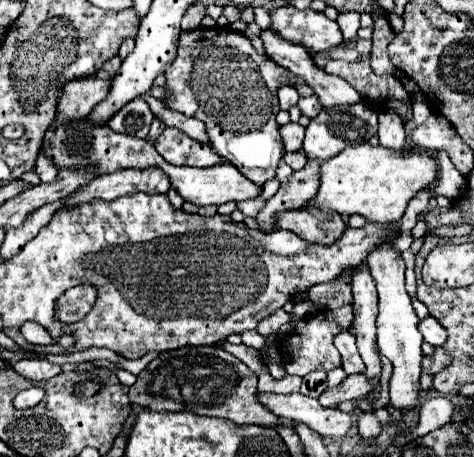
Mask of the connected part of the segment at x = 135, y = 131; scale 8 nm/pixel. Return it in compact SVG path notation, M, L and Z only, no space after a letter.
M136 97L126 107L122 107L118 115L112 117L112 121L108 121L108 127L116 133L146 139L152 119L154 119L154 113L148 107L148 103L142 97Z

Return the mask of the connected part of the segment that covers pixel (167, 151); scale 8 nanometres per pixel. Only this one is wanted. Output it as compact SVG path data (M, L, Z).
M166 127L162 135L154 143L156 151L170 163L170 165L192 165L192 167L212 167L222 163L222 157L208 145L196 143L188 139L182 131Z

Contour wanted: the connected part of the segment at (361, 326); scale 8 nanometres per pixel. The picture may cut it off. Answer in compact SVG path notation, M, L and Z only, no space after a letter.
M362 263L358 273L352 277L352 295L354 295L354 331L356 345L366 365L366 379L374 381L380 377L382 363L376 345L376 317L378 317L378 295L376 283L368 271L368 265Z

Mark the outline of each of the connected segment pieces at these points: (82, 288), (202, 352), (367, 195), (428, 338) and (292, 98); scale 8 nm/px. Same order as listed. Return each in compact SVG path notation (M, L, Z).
M78 285L74 289L68 289L60 295L56 301L56 317L60 317L62 323L76 323L80 321L94 305L96 289L92 285Z
M182 347L174 351L160 353L144 371L138 373L136 383L130 387L130 403L138 407L146 407L152 411L192 411L196 415L204 417L220 417L234 421L238 425L250 423L250 425L264 425L264 427L276 427L278 417L272 415L266 407L262 407L256 399L256 383L258 377L234 355L226 353L218 347Z
M370 143L348 145L340 155L322 163L322 181L318 195L308 203L320 209L332 209L342 217L362 215L372 223L400 221L408 201L438 177L438 163L426 151L390 151Z
M430 315L424 321L420 321L418 327L420 327L420 333L422 333L424 341L430 343L430 345L434 345L434 347L444 345L446 339L448 339L448 333L444 331L444 327L436 319L432 319Z
M282 86L278 90L278 100L280 110L288 111L291 107L297 105L300 96L298 92L290 86Z

